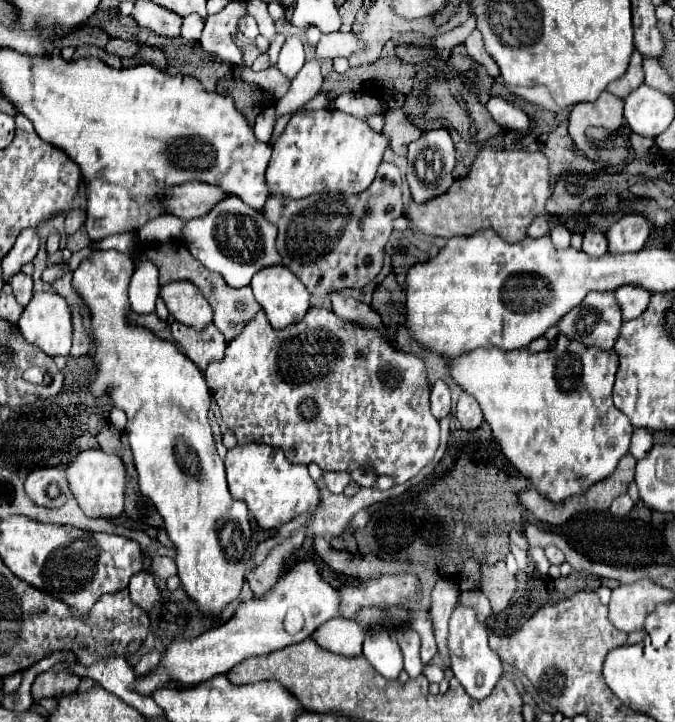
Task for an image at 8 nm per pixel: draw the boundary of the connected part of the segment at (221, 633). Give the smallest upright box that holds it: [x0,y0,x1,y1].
[136,561,340,695]

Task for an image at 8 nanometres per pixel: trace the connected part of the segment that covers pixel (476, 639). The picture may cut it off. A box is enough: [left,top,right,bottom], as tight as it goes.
[448,605,502,699]

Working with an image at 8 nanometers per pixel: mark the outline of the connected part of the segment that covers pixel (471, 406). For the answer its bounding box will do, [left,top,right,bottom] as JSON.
[456,393,484,431]

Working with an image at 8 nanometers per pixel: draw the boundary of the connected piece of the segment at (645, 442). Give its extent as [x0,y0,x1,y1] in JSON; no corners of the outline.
[630,427,654,459]

